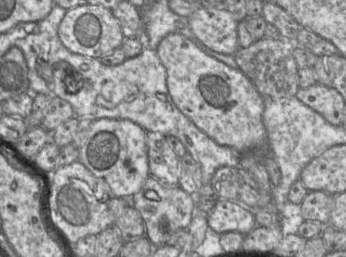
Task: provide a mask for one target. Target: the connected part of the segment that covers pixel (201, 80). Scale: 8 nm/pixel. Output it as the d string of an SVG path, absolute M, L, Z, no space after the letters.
M178 33L164 37L156 53L166 69L167 88L177 108L219 145L230 147L238 154L263 151L263 163L272 187L276 187L281 172L267 150L267 133L262 121L264 98L247 76L239 68L231 68L207 55Z

